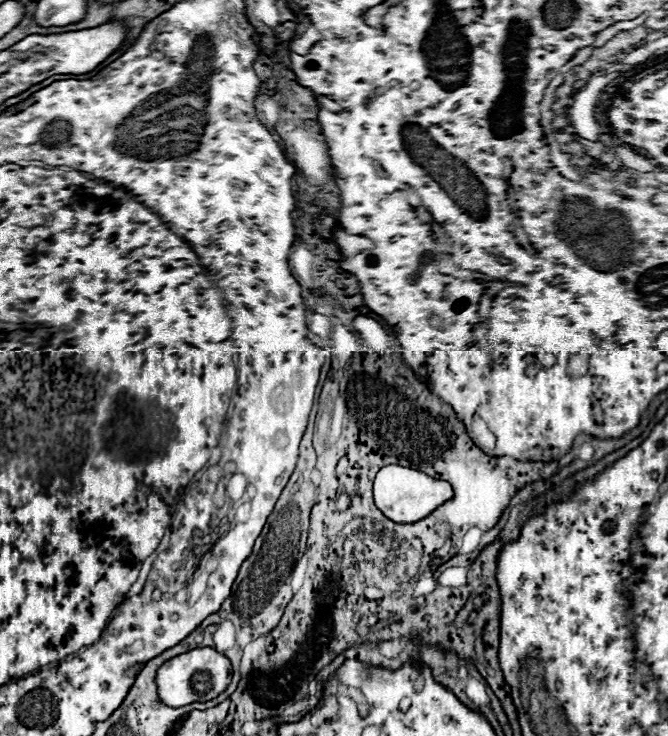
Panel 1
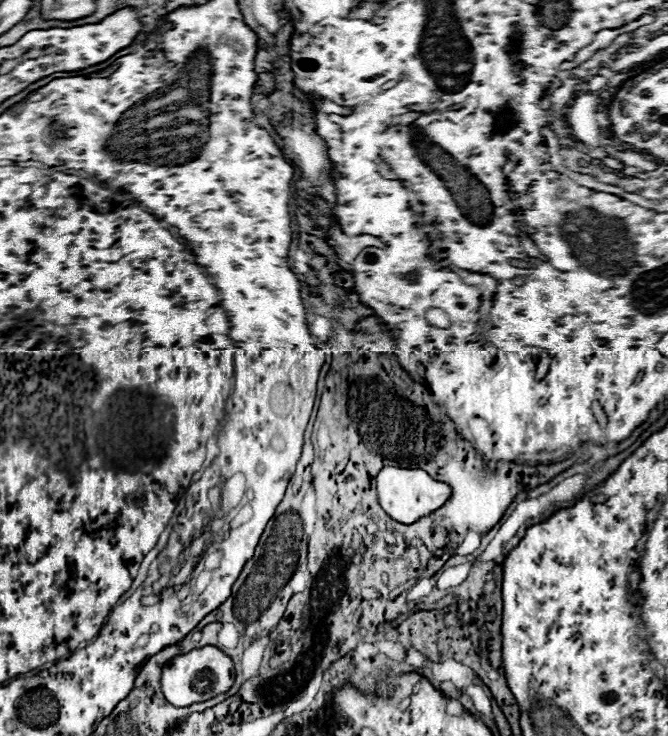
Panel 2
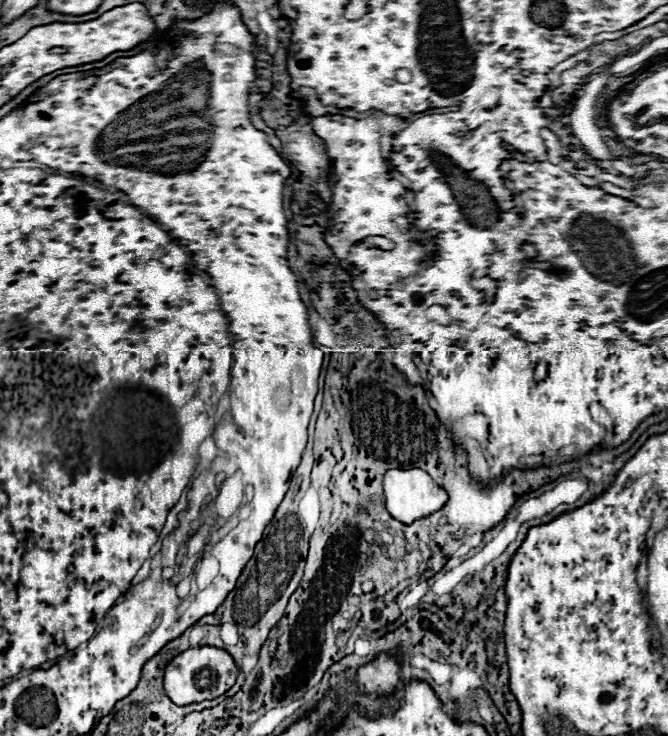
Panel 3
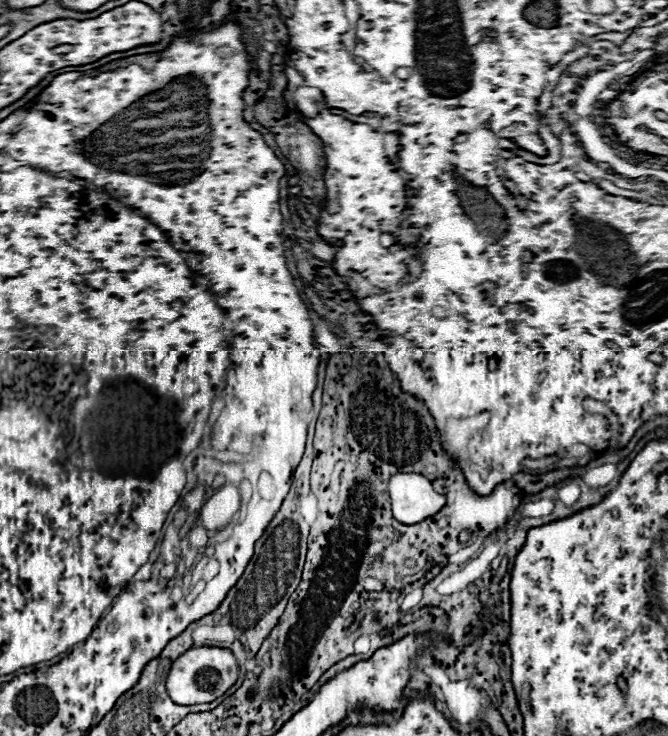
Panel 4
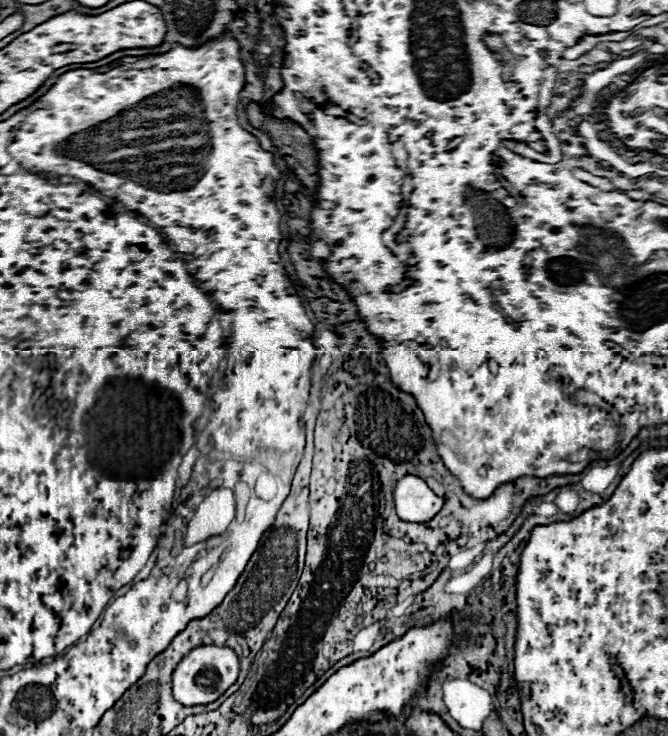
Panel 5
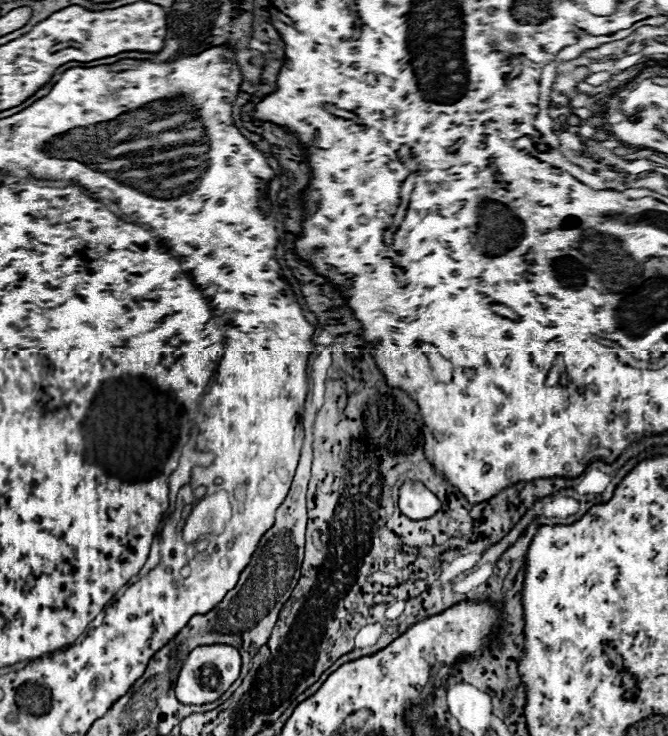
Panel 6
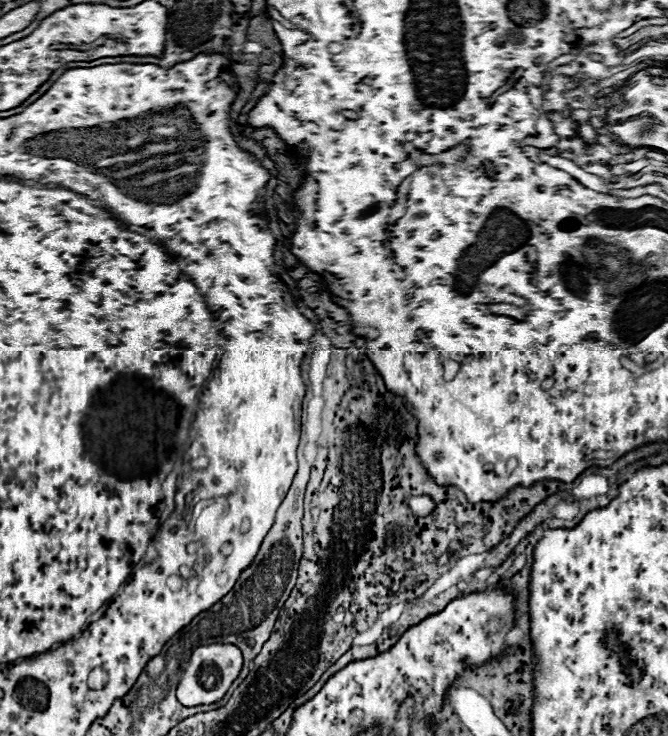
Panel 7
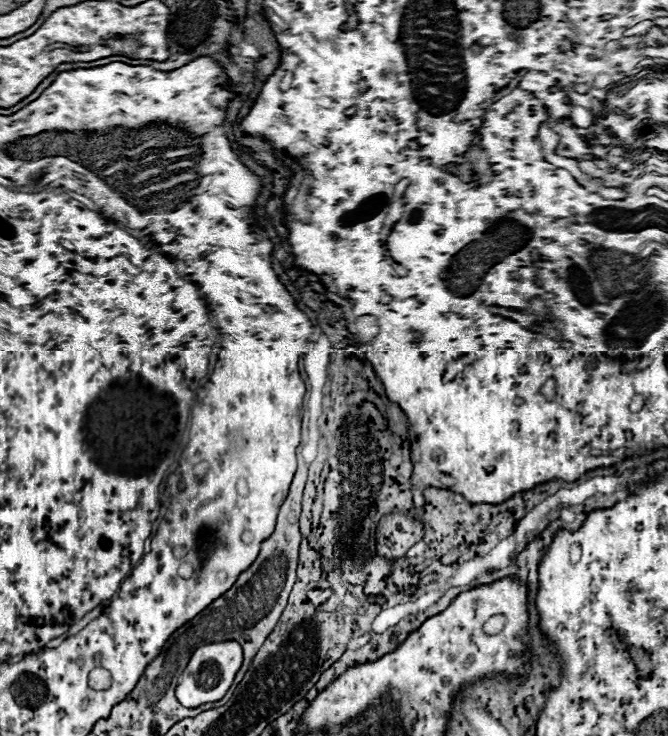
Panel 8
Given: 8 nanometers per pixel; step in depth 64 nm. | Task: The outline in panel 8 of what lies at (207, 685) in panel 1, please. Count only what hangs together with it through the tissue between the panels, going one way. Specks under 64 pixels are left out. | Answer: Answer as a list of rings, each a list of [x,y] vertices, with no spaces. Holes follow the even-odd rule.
[[[234,640],[212,642],[206,646],[200,646],[198,650],[194,650],[194,654],[176,686],[178,702],[186,708],[196,708],[200,704],[220,700],[232,686],[232,680],[234,680],[236,672],[240,670],[240,666],[242,666],[242,646],[236,644]]]

